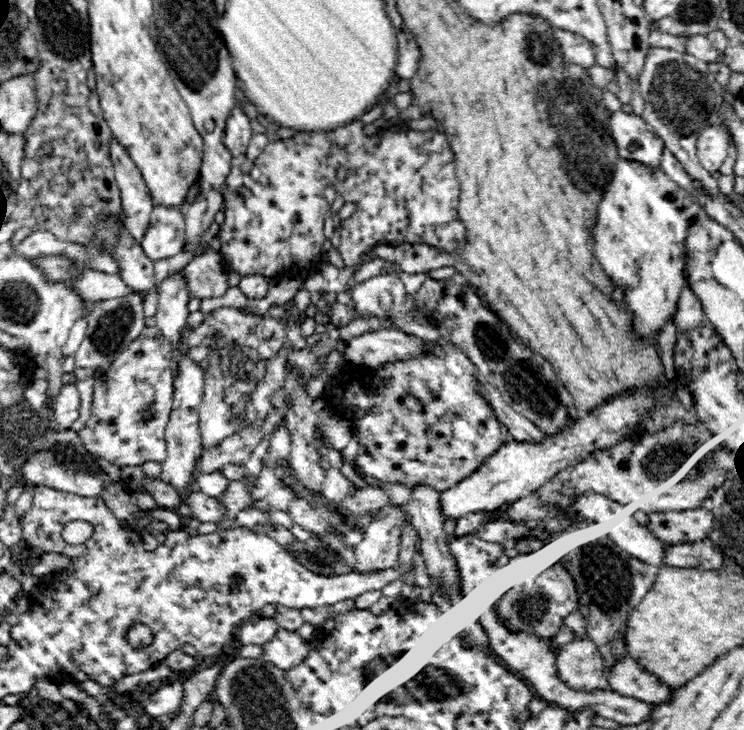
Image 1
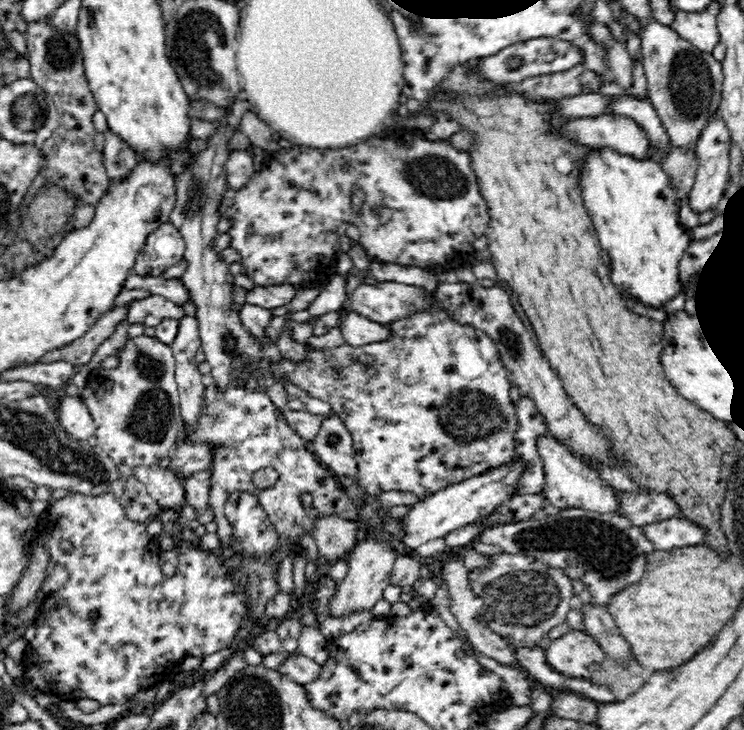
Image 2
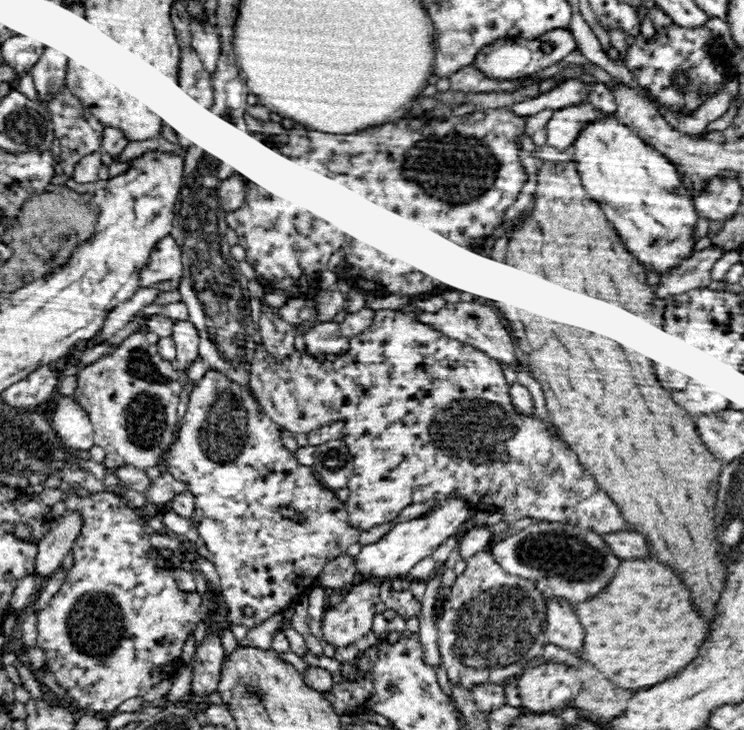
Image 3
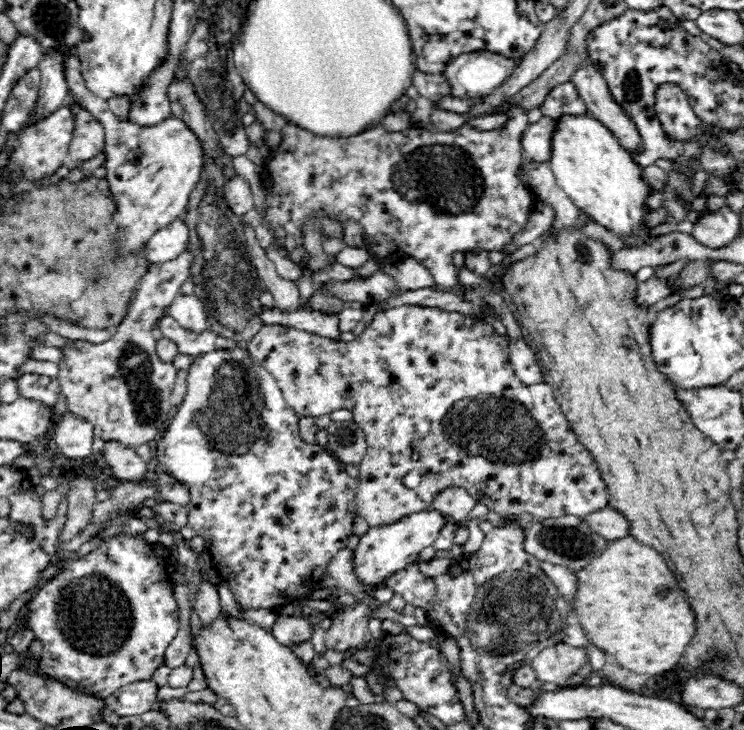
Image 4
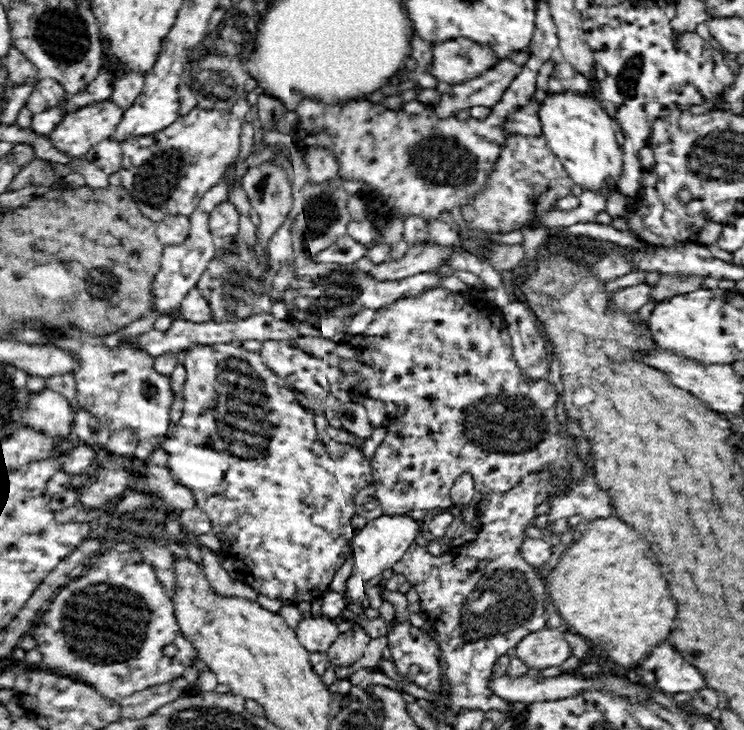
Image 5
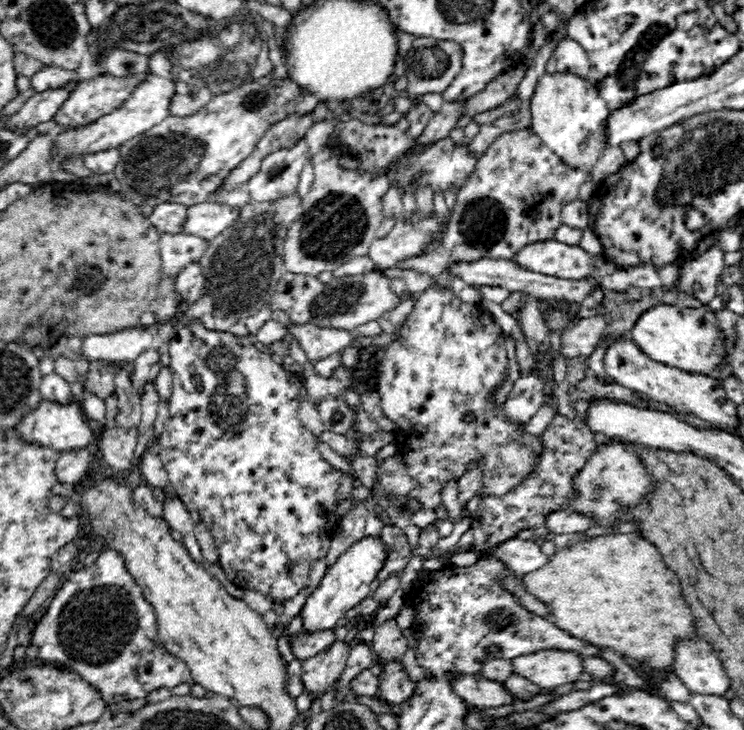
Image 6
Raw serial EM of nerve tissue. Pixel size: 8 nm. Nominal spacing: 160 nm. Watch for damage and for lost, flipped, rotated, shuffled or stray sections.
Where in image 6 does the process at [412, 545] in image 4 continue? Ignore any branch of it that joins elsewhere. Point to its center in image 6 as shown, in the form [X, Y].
[349, 581]

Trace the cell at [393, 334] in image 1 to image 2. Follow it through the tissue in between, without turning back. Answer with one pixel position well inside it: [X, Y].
[358, 331]

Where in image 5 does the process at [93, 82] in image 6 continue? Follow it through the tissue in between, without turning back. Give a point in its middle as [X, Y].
[81, 131]

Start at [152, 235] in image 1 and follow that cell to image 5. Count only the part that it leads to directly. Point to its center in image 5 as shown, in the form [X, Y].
[174, 230]

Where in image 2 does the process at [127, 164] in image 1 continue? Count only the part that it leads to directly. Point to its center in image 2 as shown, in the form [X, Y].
[119, 158]

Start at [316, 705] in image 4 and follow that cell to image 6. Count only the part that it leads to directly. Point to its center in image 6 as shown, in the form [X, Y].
[230, 649]

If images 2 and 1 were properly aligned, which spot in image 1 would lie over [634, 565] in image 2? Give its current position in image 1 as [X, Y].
[631, 580]

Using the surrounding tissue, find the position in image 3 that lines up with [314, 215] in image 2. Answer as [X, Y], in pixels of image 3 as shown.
[304, 234]

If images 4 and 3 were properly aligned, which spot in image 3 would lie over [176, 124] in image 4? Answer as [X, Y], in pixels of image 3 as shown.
[168, 140]

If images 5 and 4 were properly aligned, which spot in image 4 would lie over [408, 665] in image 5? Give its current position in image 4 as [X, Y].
[410, 685]

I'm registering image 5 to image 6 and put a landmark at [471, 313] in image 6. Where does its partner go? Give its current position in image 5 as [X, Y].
[469, 296]

